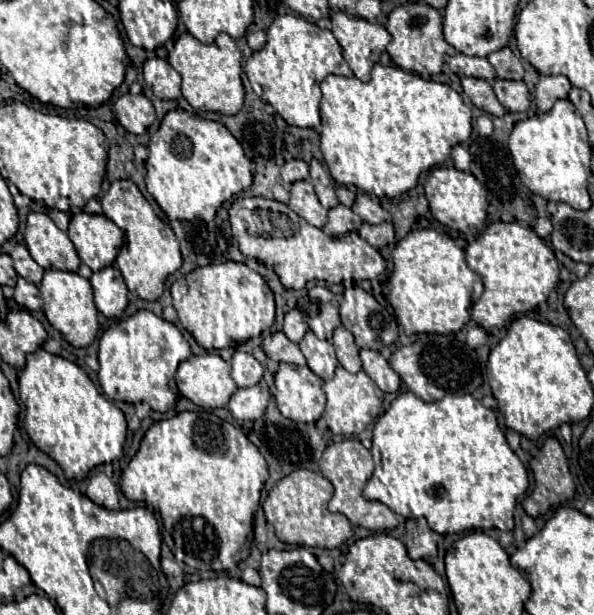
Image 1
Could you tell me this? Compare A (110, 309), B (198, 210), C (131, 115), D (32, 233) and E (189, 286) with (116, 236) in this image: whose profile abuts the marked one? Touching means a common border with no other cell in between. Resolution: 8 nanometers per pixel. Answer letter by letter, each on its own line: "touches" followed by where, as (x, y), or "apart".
A: touches (102, 268)
B: apart
C: apart
D: touches (74, 248)
E: apart

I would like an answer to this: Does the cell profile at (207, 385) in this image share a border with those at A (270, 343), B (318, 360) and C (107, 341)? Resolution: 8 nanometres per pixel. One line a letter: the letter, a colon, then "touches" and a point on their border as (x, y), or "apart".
A: apart
B: apart
C: touches (178, 366)

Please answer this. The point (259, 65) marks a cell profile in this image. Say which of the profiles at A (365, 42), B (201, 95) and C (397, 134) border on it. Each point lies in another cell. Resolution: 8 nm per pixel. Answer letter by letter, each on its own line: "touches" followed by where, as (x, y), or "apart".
A: touches (342, 52)
B: touches (243, 70)
C: touches (321, 94)

